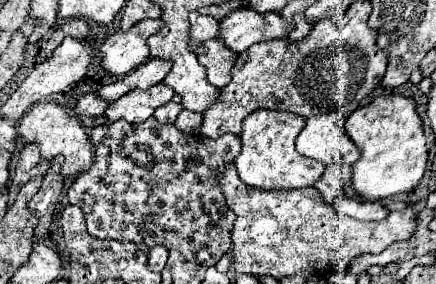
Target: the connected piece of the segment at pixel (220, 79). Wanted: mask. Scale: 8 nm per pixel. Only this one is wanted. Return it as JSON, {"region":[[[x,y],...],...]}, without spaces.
{"region":[[[220,38],[208,40],[202,44],[204,54],[198,54],[198,62],[206,68],[208,72],[208,82],[216,88],[224,88],[230,82],[230,68],[236,60],[236,54],[220,42]]]}

